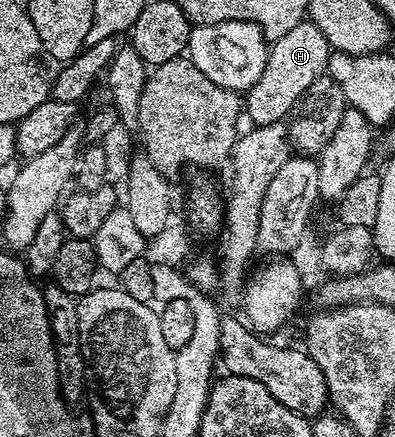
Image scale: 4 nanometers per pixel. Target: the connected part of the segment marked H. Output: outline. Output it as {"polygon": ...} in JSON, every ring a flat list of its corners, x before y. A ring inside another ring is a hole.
{"polygon":[[302,21,299,25,295,25,295,29,290,29,284,37,279,37,279,41,275,41,269,47,269,56,263,65,263,73,259,73,259,81,255,81,255,85,251,85,249,90,244,92,243,111,247,119,250,119,248,122,254,127,262,127,288,120,290,113,293,112,293,106,297,104,299,97,303,97,311,81,326,74,330,54,331,48,327,37,323,37,323,33,314,23]]}

